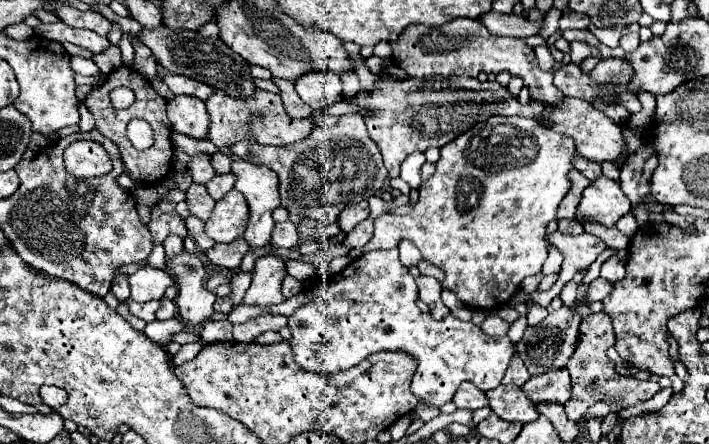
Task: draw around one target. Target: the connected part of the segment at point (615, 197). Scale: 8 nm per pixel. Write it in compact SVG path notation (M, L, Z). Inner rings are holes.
M600 175L584 191L580 207L576 209L576 221L614 227L616 221L630 209L630 201L622 193L620 183Z

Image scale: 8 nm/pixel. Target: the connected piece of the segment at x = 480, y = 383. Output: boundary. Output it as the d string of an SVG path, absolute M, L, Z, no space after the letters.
M376 249L360 255L356 261L352 261L342 273L336 277L330 277L324 283L314 283L308 287L308 291L314 291L314 299L298 307L288 317L288 327L292 331L292 351L294 351L294 363L298 367L304 367L306 371L318 371L318 373L336 373L350 369L358 365L364 357L378 353L378 351L404 351L412 355L418 363L418 369L412 377L410 391L418 397L420 403L430 407L440 407L452 401L452 395L456 393L458 385L462 381L476 383L478 389L488 391L500 385L510 357L514 355L514 347L510 339L496 339L486 337L480 327L476 327L472 321L460 321L452 313L448 313L444 319L434 319L428 313L422 313L416 305L418 293L414 277L408 273L408 269L398 259L398 249Z

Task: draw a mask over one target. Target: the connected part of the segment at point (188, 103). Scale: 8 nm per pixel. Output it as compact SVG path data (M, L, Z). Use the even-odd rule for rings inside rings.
M176 95L168 101L168 119L176 133L184 133L196 139L204 139L208 131L206 105L192 95Z

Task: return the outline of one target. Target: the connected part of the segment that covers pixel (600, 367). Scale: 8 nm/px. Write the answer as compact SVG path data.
M600 311L582 319L576 351L572 353L572 359L568 359L568 371L572 377L572 399L568 399L568 405L564 405L568 419L580 421L586 415L586 411L596 403L608 403L614 409L626 409L636 403L648 401L652 395L660 391L658 383L652 383L648 379L640 381L630 375L620 375L614 369L614 361L610 361L606 355L610 343L614 343L614 331L612 319L608 319L608 315Z

